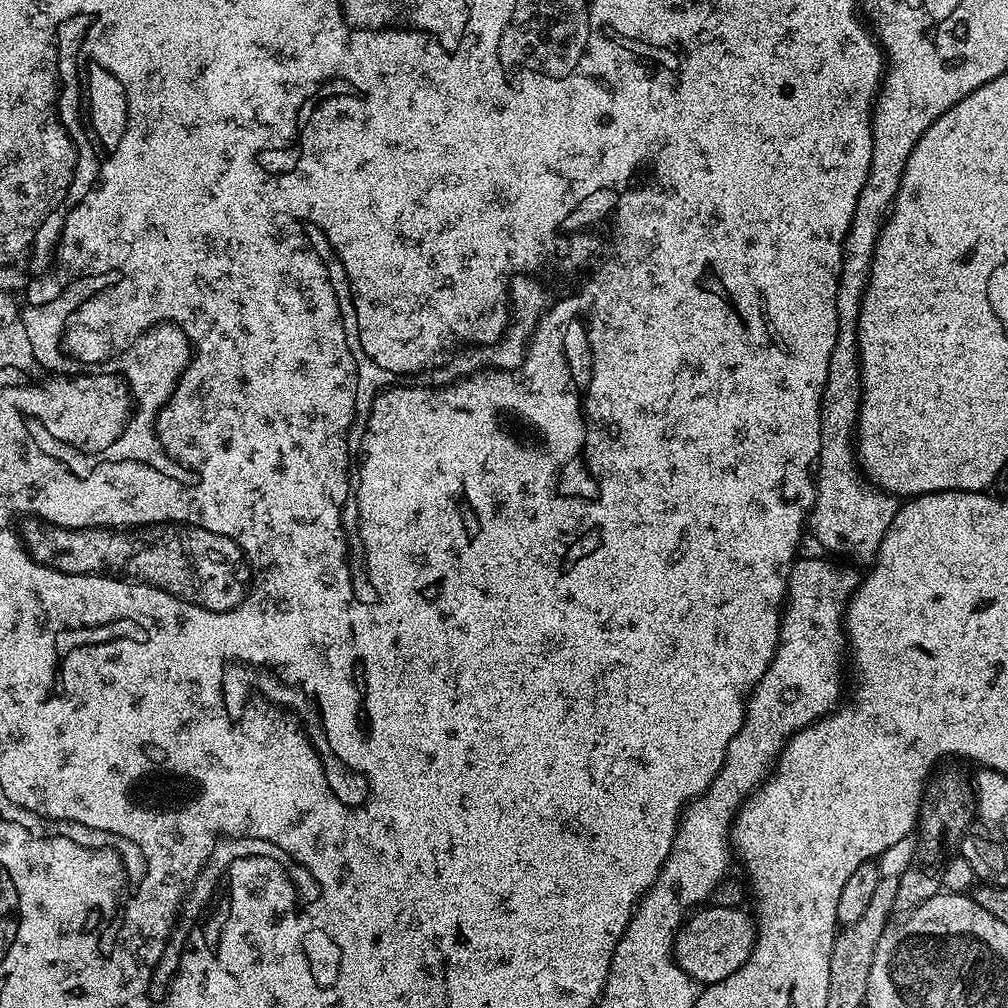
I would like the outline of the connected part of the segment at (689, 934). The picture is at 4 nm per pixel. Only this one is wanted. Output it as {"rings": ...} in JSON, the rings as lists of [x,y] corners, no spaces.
{"rings":[[[701,907],[691,913],[676,931],[676,941],[672,954],[676,965],[701,986],[717,984],[722,978],[730,978],[750,958],[752,947],[756,945],[756,925],[753,917],[744,913],[743,907],[713,908]]]}

